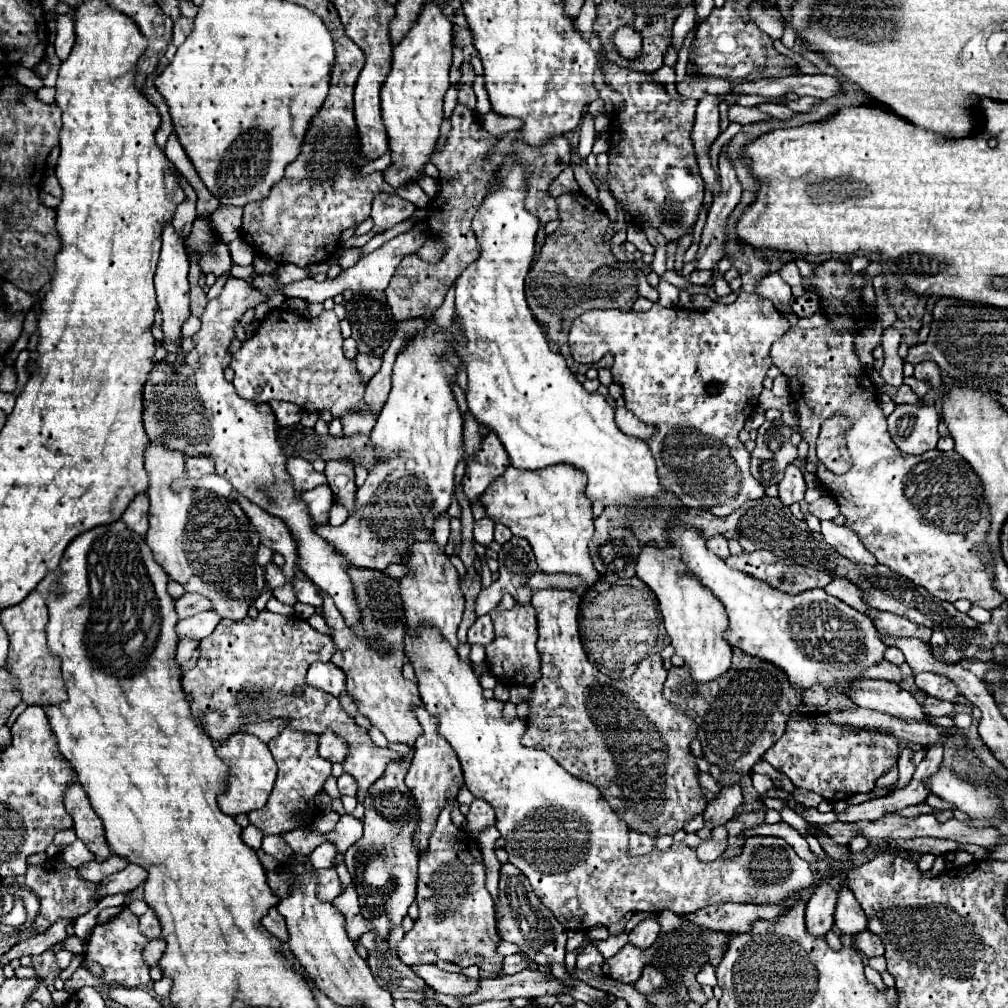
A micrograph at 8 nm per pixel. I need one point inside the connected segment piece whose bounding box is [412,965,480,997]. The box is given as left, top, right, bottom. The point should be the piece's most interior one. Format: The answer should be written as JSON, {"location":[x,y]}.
{"location":[448,983]}

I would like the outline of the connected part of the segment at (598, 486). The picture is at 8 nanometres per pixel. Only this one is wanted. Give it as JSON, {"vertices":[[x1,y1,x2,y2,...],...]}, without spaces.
{"vertices":[[506,157,506,165,502,167,500,171,500,177,502,177,502,183,492,187,490,193,486,195,484,199,484,205,478,209,474,221,472,221,472,229,478,237,478,243,480,243,480,259,474,261,455,282,455,294,456,294,456,319,458,323,462,325,464,329,464,337,466,337,466,343,464,345,458,345,458,357,460,361,464,361,464,367,466,367,466,373,468,373,468,391,466,391,466,399,468,399,468,405,470,405,470,411,472,415,476,417,478,423,482,425,488,425,502,441,502,445,506,447,508,455,510,455,510,461,514,467,518,469,544,469,544,467,550,467,550,465,556,465,556,463,570,463,578,469,582,469,588,477,588,487,586,487,586,495,596,501,596,499,604,499,606,503,614,503,618,507,618,511,624,515,624,523,630,525,630,513,636,511,636,507,632,505,634,501,640,501,640,499,656,499,656,497,662,497,664,493,668,493,660,483,658,483,658,473,656,473,656,463,654,463,654,457,648,449,648,445,642,441,642,439,636,439,636,437,628,437,624,435,616,423,614,423,614,409,606,403,606,399,600,395,600,393,588,393,584,391,582,383,576,381,576,377,570,373,570,369,566,367,566,359,562,355,556,355,550,351,548,347,548,341,544,337,544,333,540,331,530,307,526,305,526,297,524,297,524,277,530,269,530,263,532,263,532,257,534,257,534,237,536,237,536,231,540,227,538,219,528,213,524,209,524,197,526,197,526,191,524,191,524,169,518,165,518,163,512,163,510,157]]}

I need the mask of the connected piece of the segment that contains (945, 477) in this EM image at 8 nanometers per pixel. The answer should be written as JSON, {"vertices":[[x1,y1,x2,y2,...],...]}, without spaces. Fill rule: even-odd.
{"vertices":[[830,327,818,329,790,329,782,339,772,345,774,365,788,377,790,395,798,403,798,419,802,437,808,441,808,461,818,465,818,479,828,489,830,495,840,503,840,513,848,519,846,525,854,529,864,543,864,547,878,559,878,563,888,565,892,571,908,577,912,583,930,591,936,599,954,603,958,599,968,599,972,605,984,607,988,611,1004,603,1002,593,994,589,994,561,992,549,986,545,986,535,990,531,990,507,984,499,984,487,974,469,956,451,928,451,924,455,906,455,892,441,886,415,876,403,876,389,854,353,854,333,836,333],[844,413,852,421,852,429,846,433,848,451,852,455,852,469,844,475,834,475,820,463,816,455,816,441,821,424,830,415]]}

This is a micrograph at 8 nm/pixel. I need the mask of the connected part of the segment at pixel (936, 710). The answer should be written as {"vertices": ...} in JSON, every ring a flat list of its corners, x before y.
{"vertices":[[924,697,922,699,922,711,926,715,932,717,940,717,940,715,952,715,954,713,954,705,948,701,940,701,940,699,932,699,932,697]]}

